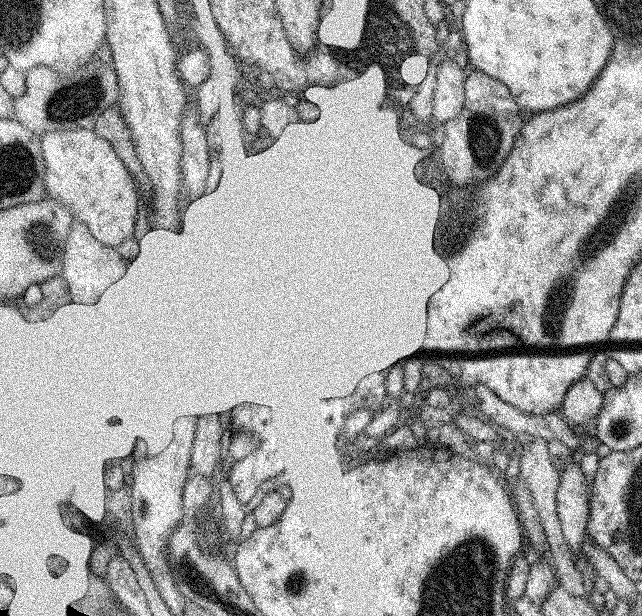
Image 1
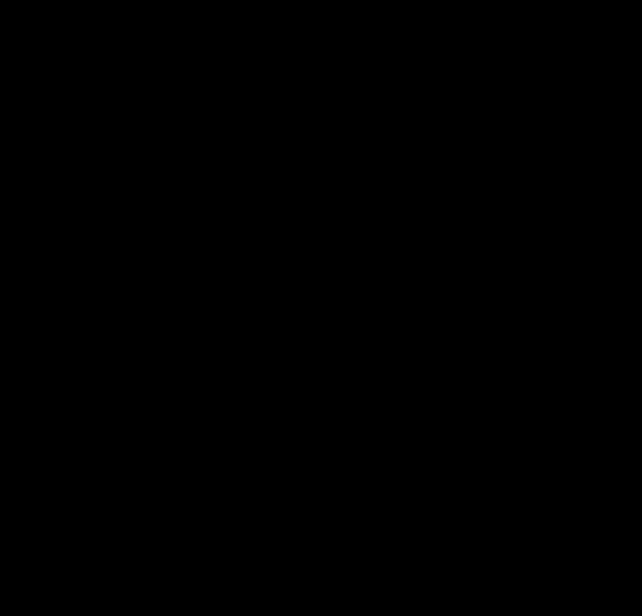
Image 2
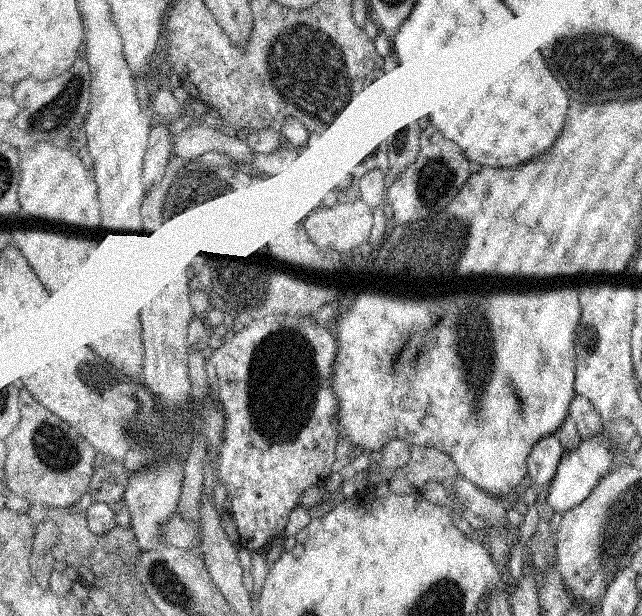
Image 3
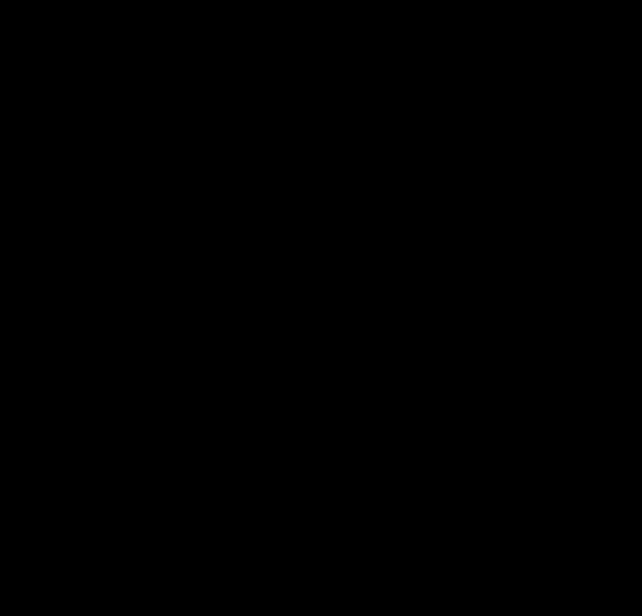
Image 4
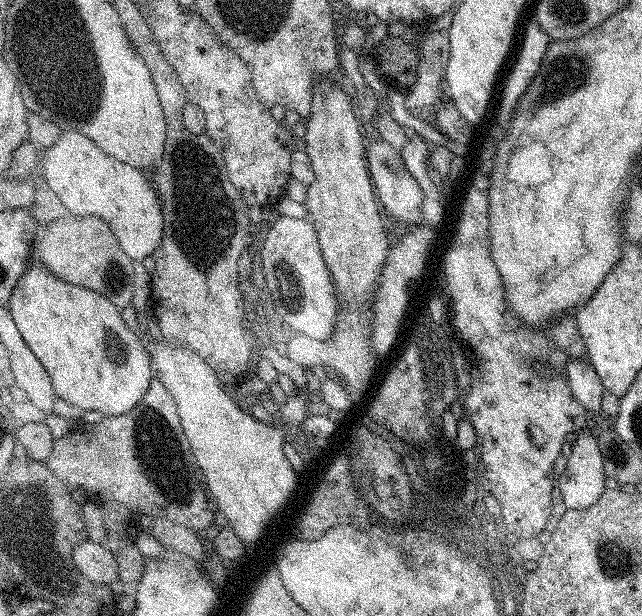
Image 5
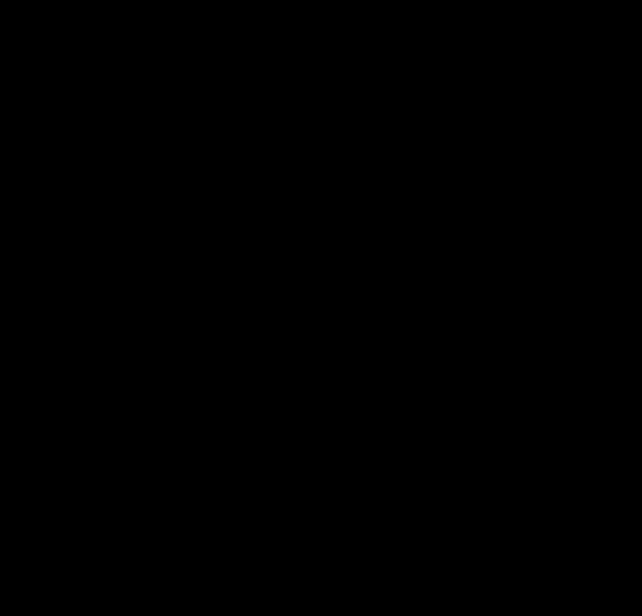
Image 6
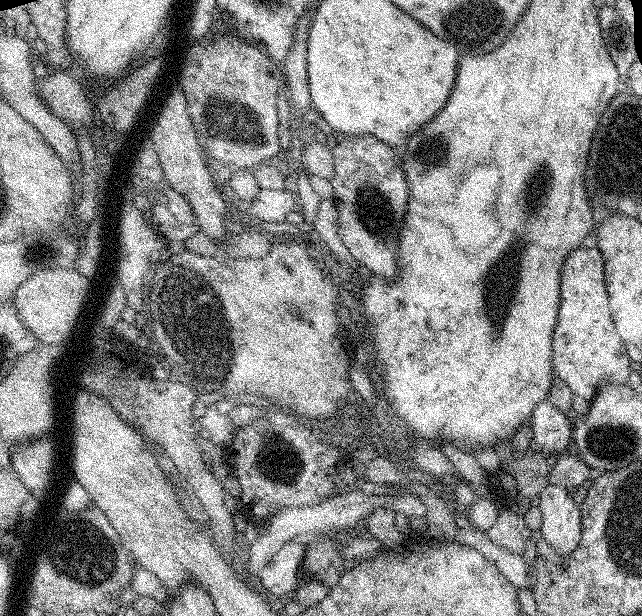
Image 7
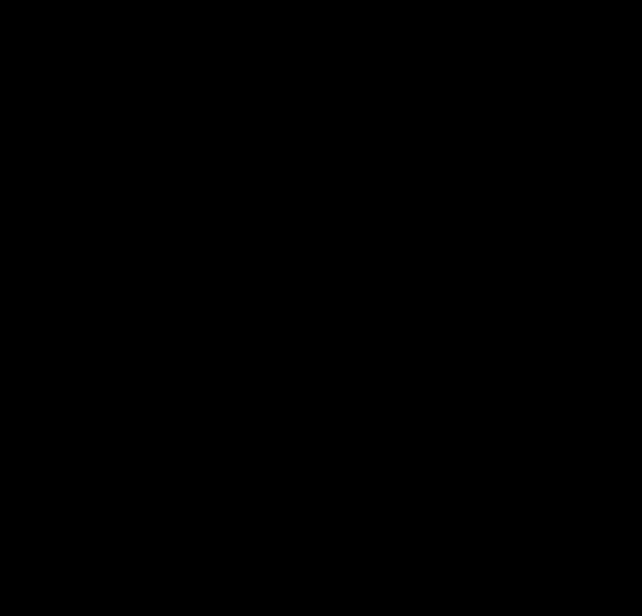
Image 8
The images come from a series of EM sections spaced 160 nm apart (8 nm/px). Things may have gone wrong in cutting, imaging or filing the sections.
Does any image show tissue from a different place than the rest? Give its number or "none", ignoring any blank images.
none

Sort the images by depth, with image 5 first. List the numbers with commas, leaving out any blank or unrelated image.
5, 7, 1, 3

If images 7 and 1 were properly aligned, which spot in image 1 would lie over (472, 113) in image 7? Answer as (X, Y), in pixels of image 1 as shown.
(598, 97)

